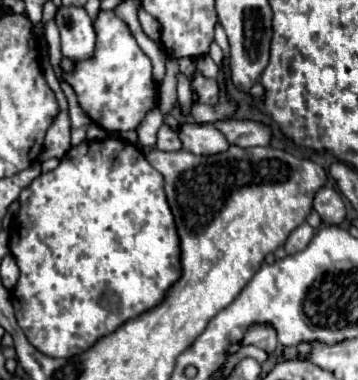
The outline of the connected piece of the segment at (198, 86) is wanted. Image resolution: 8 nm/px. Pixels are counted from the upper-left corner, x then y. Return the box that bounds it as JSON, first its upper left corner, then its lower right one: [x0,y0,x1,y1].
[192,70,218,106]

